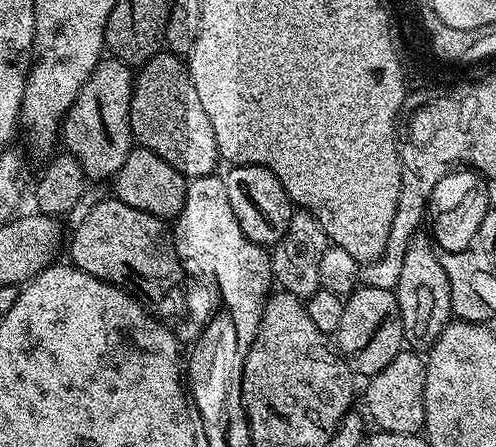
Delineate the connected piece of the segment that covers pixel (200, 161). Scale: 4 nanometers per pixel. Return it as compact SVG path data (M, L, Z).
M160 51L150 58L146 64L140 66L136 72L132 82L131 99L130 99L130 129L134 142L143 149L153 151L155 155L163 159L165 163L169 163L174 170L181 174L185 179L210 177L216 172L216 165L220 162L219 148L217 147L216 135L213 132L213 125L209 122L209 117L205 113L205 109L198 98L197 89L193 85L193 81L188 74L186 62L176 54L169 51Z

